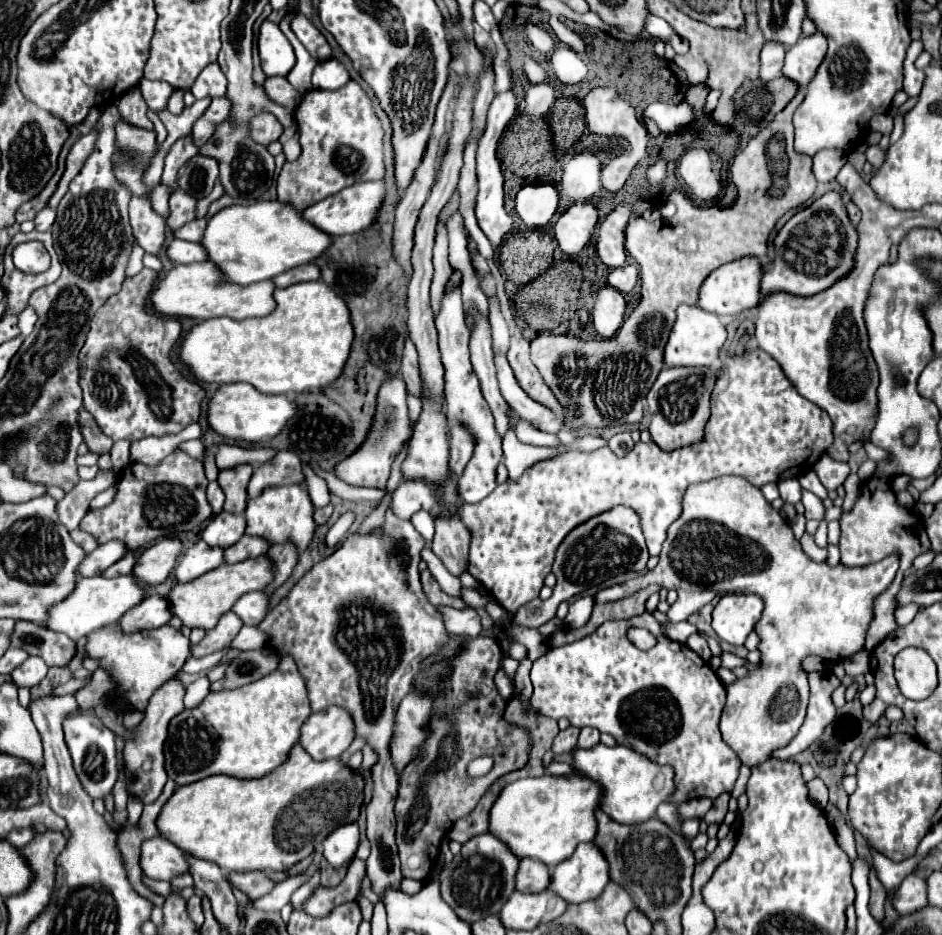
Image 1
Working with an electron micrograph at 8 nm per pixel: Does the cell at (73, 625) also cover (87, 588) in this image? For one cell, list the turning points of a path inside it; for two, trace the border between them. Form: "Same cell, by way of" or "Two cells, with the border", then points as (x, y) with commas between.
Same cell, by way of (83, 607)

